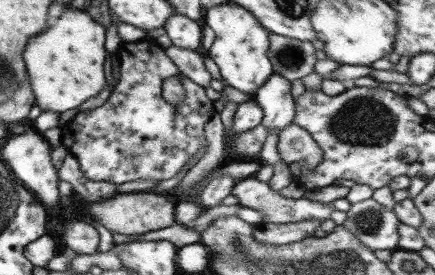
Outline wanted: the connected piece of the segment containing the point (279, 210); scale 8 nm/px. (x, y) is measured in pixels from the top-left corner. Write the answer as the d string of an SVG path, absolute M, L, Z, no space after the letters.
M255 175L247 178L238 179L231 191L232 195L238 199L238 204L250 209L256 209L266 215L266 223L275 224L289 224L301 221L308 221L310 219L330 219L333 212L333 206L323 204L322 202L311 200L308 198L283 198L277 191L274 191L268 182L258 180Z

